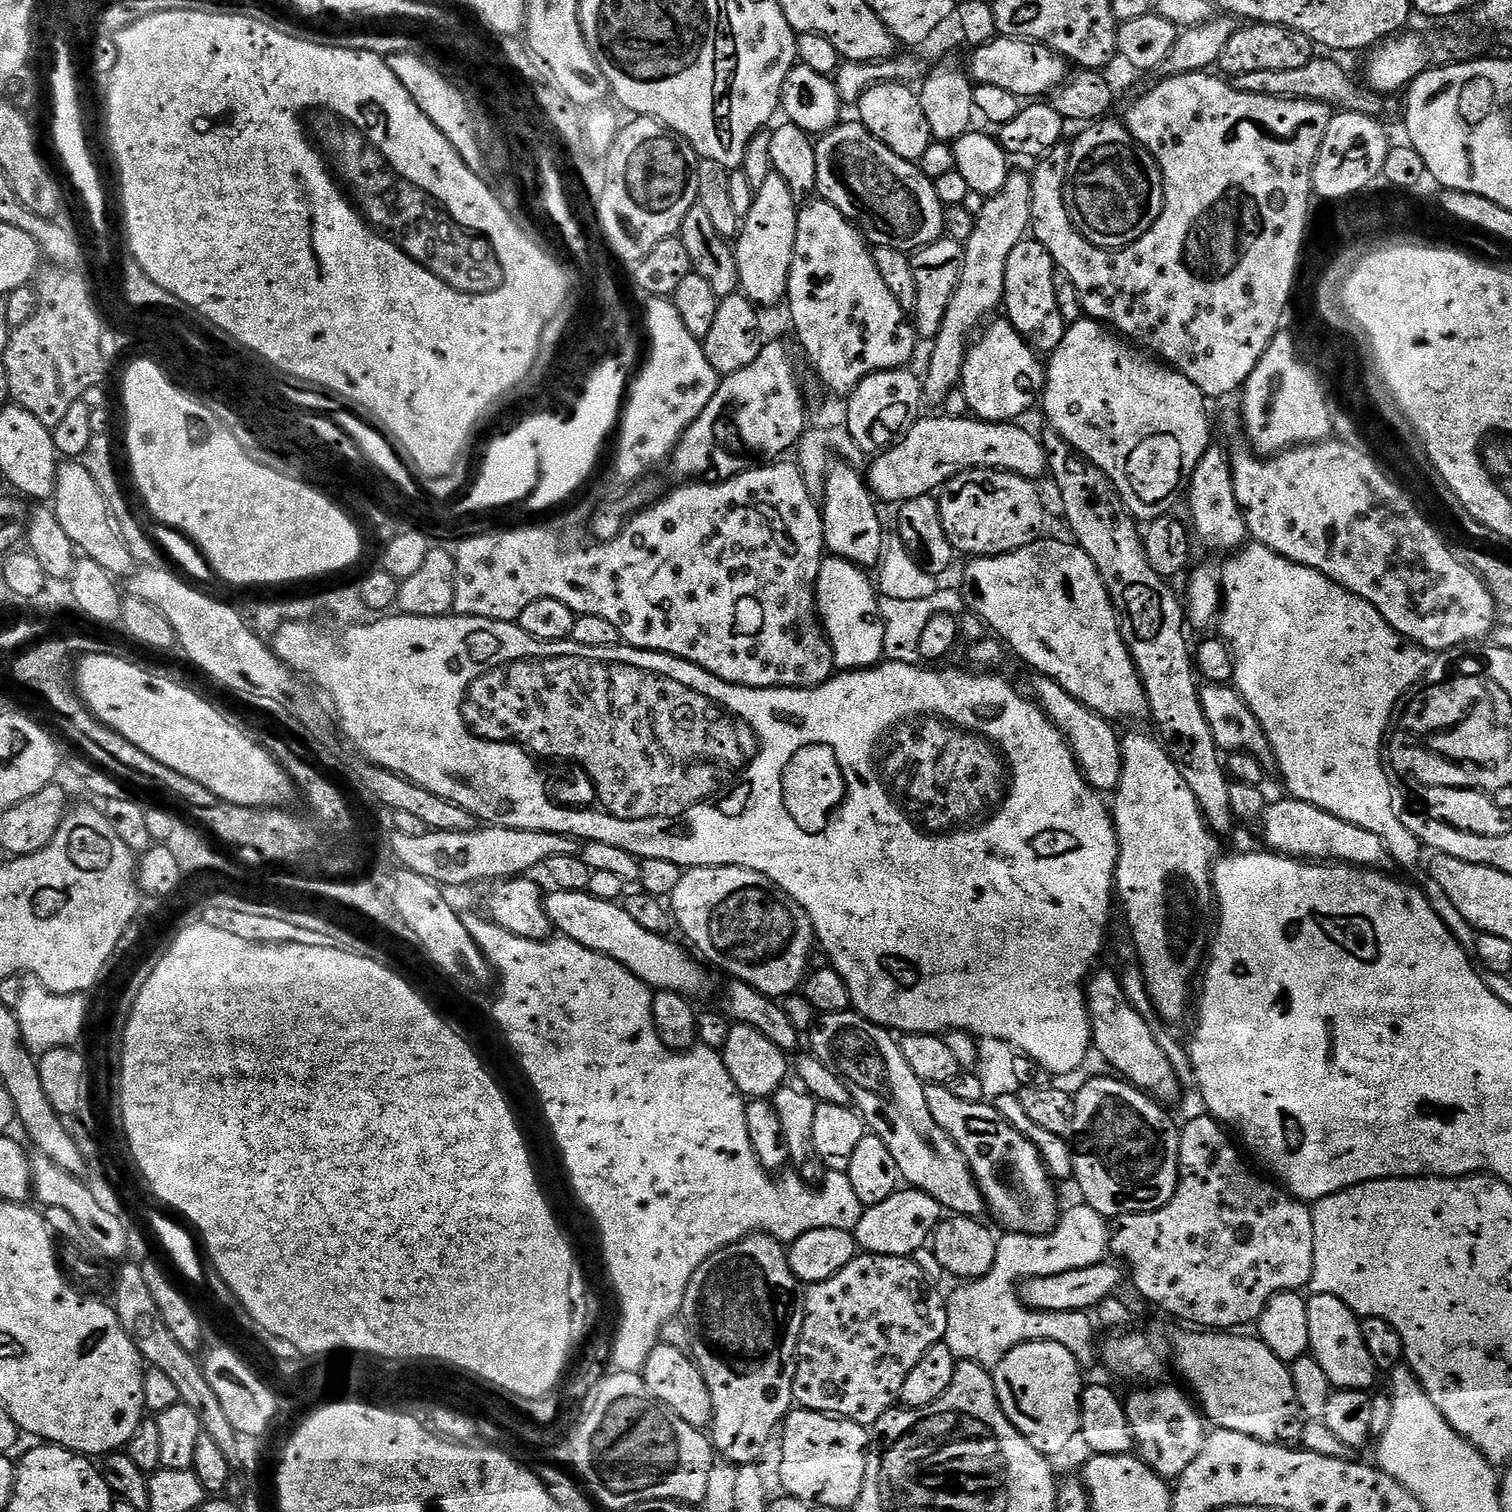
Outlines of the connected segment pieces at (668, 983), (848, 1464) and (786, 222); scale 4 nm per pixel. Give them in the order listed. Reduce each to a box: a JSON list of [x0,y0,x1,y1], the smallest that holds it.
[[544,890,704,998],[778,1410,870,1510],[734,171,798,306]]

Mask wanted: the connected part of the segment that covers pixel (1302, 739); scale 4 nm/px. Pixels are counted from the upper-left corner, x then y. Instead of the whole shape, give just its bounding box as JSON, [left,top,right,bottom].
[1218,542,1434,868]

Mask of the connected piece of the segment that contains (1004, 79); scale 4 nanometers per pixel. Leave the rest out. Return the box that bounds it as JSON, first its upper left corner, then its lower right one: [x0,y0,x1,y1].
[970,36,1070,98]

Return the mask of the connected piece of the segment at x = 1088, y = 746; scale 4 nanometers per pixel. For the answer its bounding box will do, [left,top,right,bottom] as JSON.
[1032,676,1122,794]

